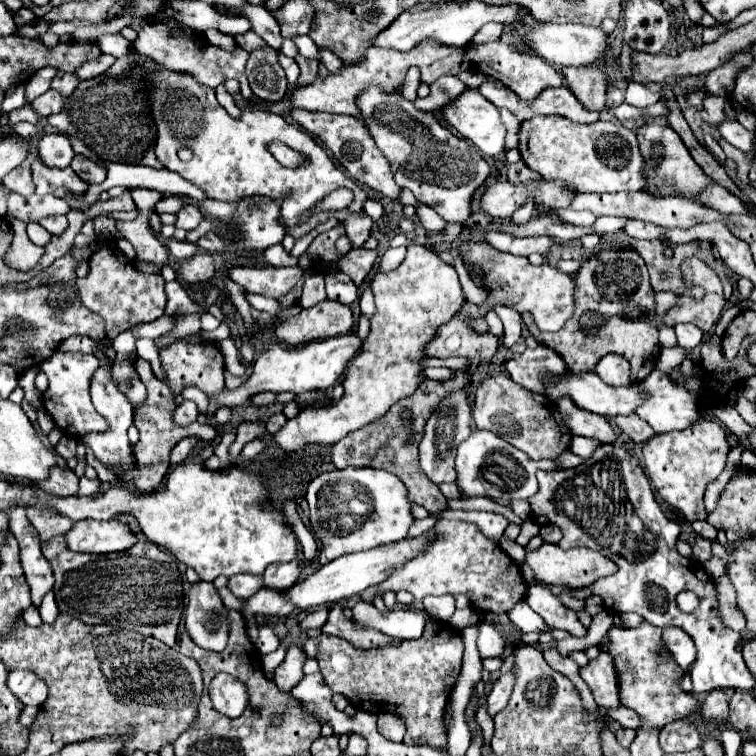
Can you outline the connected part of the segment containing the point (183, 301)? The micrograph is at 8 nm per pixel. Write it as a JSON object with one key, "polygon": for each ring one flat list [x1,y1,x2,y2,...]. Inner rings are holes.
{"polygon":[[177,280,165,284,165,294,167,294,165,314,175,314,175,310,191,310,191,298]]}

